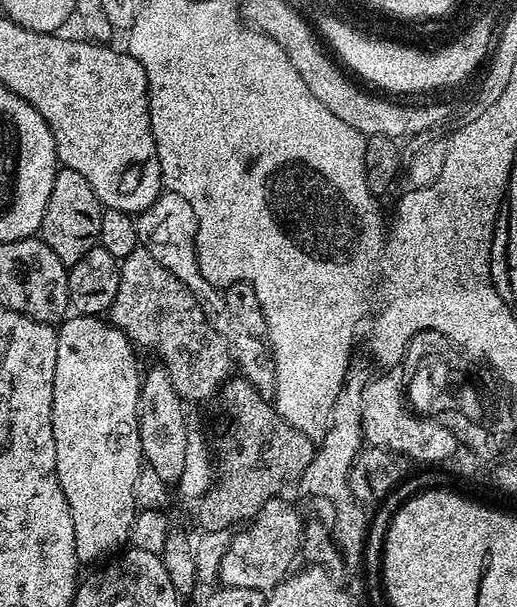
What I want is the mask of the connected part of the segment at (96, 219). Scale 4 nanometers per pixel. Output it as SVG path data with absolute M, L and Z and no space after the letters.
M63 167L57 168L54 187L50 191L50 203L46 203L46 215L40 224L38 234L62 263L71 267L99 242L104 209L94 195L90 183L78 175L78 171L70 171Z

